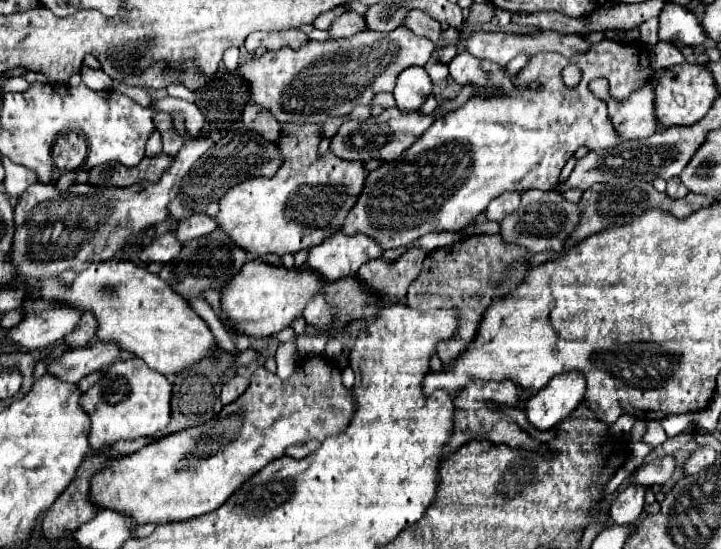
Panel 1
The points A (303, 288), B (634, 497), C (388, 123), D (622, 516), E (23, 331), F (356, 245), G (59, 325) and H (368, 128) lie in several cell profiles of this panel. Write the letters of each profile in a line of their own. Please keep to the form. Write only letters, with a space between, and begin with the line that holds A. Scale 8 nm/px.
A
B D
C H
E G
F

